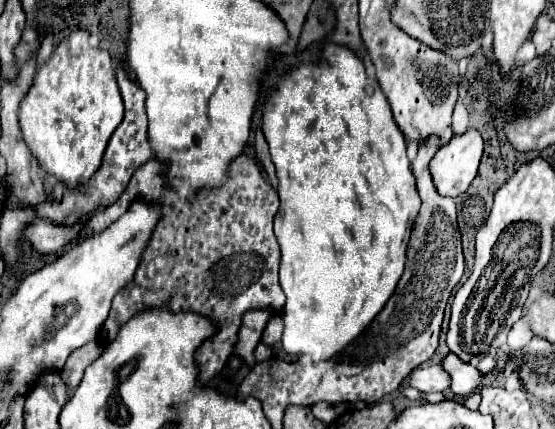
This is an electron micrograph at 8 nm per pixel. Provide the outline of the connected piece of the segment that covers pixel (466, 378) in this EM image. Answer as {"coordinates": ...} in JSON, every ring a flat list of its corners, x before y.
{"coordinates":[[449,354,443,362,443,368,451,374,451,390,459,396,469,396,471,392,483,386,485,374,471,362,463,362,455,354]]}

